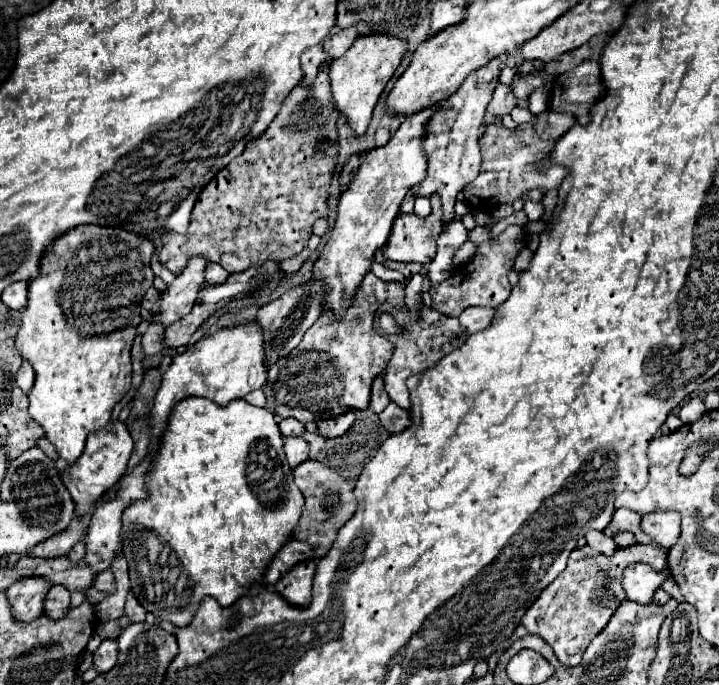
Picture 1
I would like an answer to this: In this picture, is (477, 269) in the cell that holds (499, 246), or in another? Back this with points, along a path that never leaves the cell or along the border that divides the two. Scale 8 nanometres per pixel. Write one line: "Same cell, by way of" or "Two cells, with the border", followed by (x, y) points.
Same cell, by way of (494, 264)

